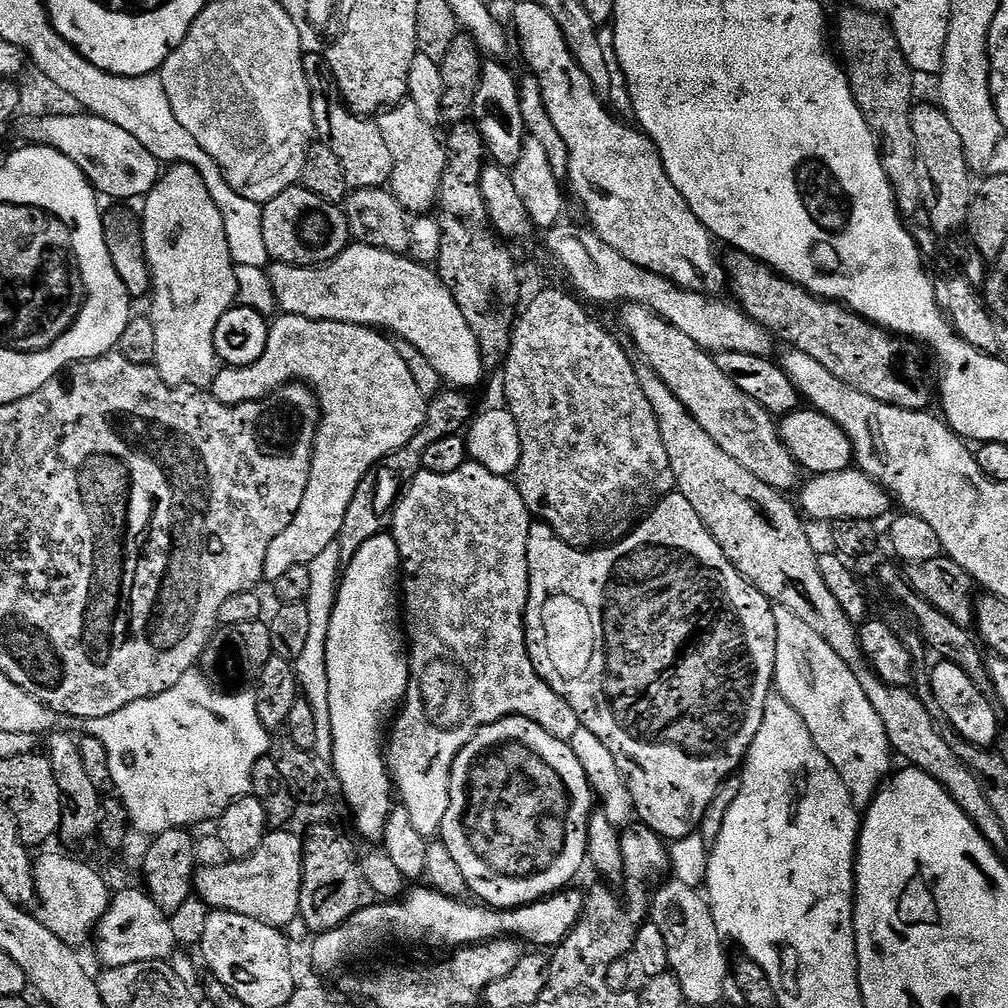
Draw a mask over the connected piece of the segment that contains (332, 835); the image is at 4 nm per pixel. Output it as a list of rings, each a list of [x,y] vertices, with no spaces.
[[[320,824],[304,840],[304,863],[306,871],[299,919],[306,922],[309,933],[333,932],[340,925],[347,924],[361,907],[362,879],[357,861],[352,861],[352,856],[348,853],[348,848],[344,845],[344,840],[340,837],[339,832],[328,824]]]

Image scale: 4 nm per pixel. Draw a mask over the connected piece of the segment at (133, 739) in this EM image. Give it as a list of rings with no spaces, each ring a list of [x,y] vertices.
[[[199,671],[187,672],[173,688],[162,694],[152,696],[149,700],[139,700],[122,710],[118,714],[110,714],[109,717],[94,718],[83,721],[82,730],[84,736],[93,736],[106,746],[106,758],[110,758],[110,774],[112,775],[112,786],[115,795],[124,804],[131,820],[131,827],[140,832],[145,832],[148,838],[155,838],[166,834],[175,828],[192,830],[196,823],[207,820],[219,821],[220,816],[232,804],[249,795],[252,790],[252,771],[259,760],[269,755],[270,734],[258,722],[258,706],[256,705],[256,693],[252,690],[240,690],[235,694],[229,694],[224,690],[217,690],[209,684],[207,679]]]

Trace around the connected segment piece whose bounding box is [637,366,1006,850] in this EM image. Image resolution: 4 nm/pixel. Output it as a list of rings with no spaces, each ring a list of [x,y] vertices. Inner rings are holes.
[[[641,367],[637,371],[637,380],[642,388],[642,394],[646,394],[650,402],[650,410],[654,410],[654,418],[658,422],[658,434],[662,434],[662,446],[666,446],[666,458],[670,458],[670,470],[674,470],[675,491],[684,496],[686,502],[690,502],[690,506],[694,506],[694,514],[698,514],[700,521],[708,527],[714,542],[722,546],[724,557],[731,562],[736,573],[743,580],[747,580],[753,588],[757,588],[767,600],[772,601],[777,609],[794,614],[794,618],[806,622],[806,626],[810,626],[810,630],[814,630],[814,634],[818,634],[818,638],[822,638],[822,642],[826,642],[826,646],[830,646],[830,650],[834,650],[834,654],[842,658],[842,662],[852,671],[858,686],[870,700],[870,706],[876,711],[878,719],[885,728],[892,752],[899,759],[901,756],[902,759],[909,760],[912,763],[909,765],[913,769],[926,773],[936,780],[937,784],[941,784],[945,792],[952,797],[953,802],[979,829],[984,840],[992,848],[1000,850],[1006,840],[1006,834],[998,818],[994,818],[994,810],[990,810],[990,804],[982,794],[977,776],[962,763],[958,754],[954,754],[951,743],[947,739],[944,741],[943,734],[936,729],[936,724],[932,721],[931,714],[924,709],[923,702],[918,697],[911,696],[911,691],[891,688],[888,684],[882,683],[869,668],[868,661],[864,658],[864,651],[860,649],[860,633],[857,625],[852,624],[850,618],[846,618],[846,614],[842,614],[842,608],[838,606],[834,596],[826,590],[826,584],[820,574],[818,552],[812,549],[794,504],[792,509],[788,498],[777,492],[775,488],[766,486],[758,478],[754,478],[754,474],[750,474],[748,470],[742,470],[742,466],[738,466],[738,462],[734,462],[728,454],[722,454],[722,450],[718,450],[718,446],[710,442],[710,438],[694,422],[692,415],[678,402],[678,398],[674,398],[672,391],[653,374],[651,368]]]

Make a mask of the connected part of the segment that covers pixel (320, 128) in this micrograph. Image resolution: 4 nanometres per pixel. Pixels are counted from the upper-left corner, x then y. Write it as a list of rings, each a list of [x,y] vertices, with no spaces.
[[[305,55],[304,73],[312,95],[316,136],[340,159],[346,178],[354,182],[357,189],[384,188],[392,179],[392,159],[386,138],[382,138],[379,123],[358,116],[348,109],[340,97],[334,74],[319,55]]]

